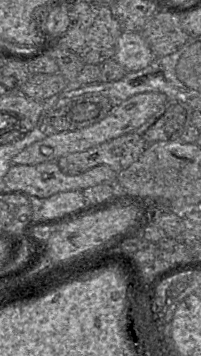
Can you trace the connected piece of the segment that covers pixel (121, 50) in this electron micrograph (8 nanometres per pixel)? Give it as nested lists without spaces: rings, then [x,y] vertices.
[[[122,31],[113,58],[127,72],[134,72],[147,67],[154,55],[140,32]]]

